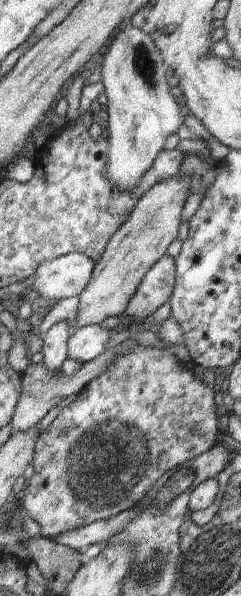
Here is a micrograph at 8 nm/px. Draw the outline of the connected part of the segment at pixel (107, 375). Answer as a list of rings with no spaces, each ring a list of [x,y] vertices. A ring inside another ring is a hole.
[[[140,345],[128,354],[117,358],[117,361],[109,369],[98,375],[98,378],[90,382],[86,388],[83,388],[81,394],[78,393],[76,400],[65,406],[49,427],[37,436],[32,464],[34,473],[28,486],[26,486],[25,497],[21,501],[28,516],[40,525],[40,535],[54,541],[60,533],[73,531],[84,525],[92,524],[94,521],[116,516],[126,509],[134,509],[145,496],[149,496],[149,490],[167,470],[208,452],[217,444],[217,407],[222,398],[223,395],[220,391],[211,389],[204,381],[201,381],[168,348],[159,349],[158,347]]]

